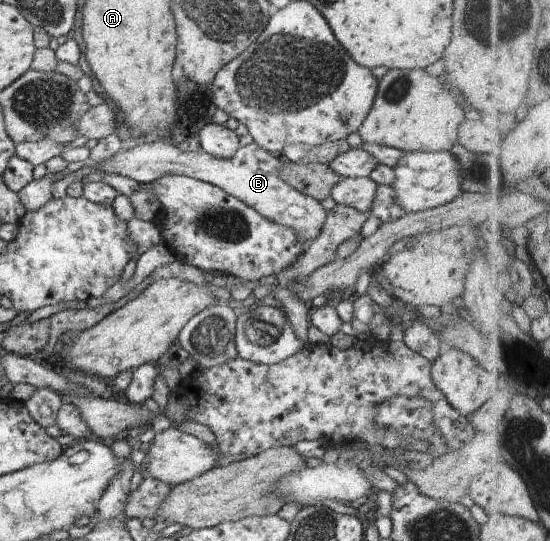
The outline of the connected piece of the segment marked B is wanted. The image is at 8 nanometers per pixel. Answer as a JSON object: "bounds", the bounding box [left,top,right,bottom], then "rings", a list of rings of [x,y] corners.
{"bounds":[92,139,328,245],"rings":[[[160,139],[151,143],[141,143],[129,150],[121,149],[115,157],[101,163],[92,163],[92,167],[100,173],[129,177],[138,184],[153,183],[165,174],[175,174],[187,175],[217,185],[225,193],[235,196],[261,213],[263,217],[291,229],[301,243],[309,245],[322,234],[328,211],[324,209],[322,201],[293,189],[281,179],[283,162],[282,156],[267,152],[255,142],[240,146],[233,157],[219,159],[201,148],[197,151],[183,151],[172,144],[167,145]]]}

